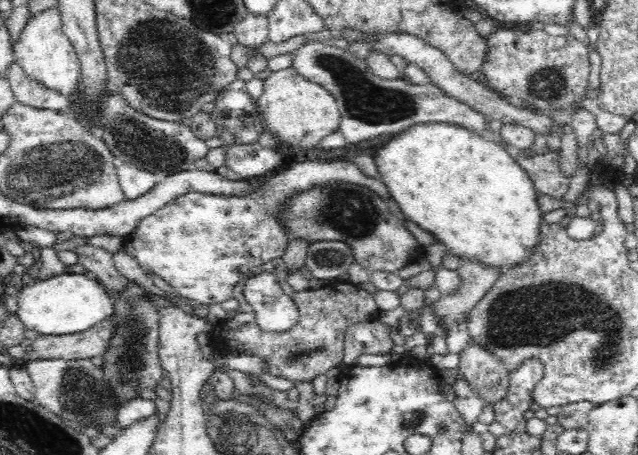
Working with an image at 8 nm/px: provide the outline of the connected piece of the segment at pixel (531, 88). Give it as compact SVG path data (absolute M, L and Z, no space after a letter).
M500 28L492 32L485 38L487 51L480 67L480 81L488 88L498 92L503 97L518 98L526 102L540 112L567 107L569 104L574 106L572 114L580 107L581 100L588 94L588 76L590 76L590 61L588 58L588 48L584 42L576 38L567 36L552 36L544 29L524 30L521 28Z

